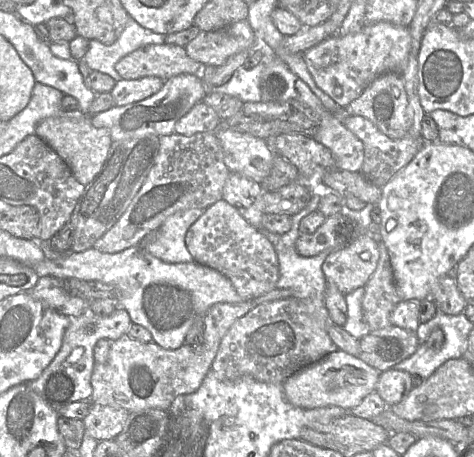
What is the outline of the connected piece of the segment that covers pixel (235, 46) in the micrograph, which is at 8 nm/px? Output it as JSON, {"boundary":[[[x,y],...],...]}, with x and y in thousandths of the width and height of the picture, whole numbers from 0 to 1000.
{"boundary":[[[508,44],[473,61],[424,68],[388,101],[395,120],[435,144],[464,144],[489,120],[525,109],[540,77],[525,48]]]}

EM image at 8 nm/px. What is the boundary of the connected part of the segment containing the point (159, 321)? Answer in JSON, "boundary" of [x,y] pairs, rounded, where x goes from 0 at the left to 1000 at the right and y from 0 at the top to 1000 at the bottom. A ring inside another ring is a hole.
{"boundary":[[[281,538],[247,554],[219,554],[192,543],[148,551],[68,582],[84,606],[158,608],[209,615],[243,637],[247,674],[264,676],[283,709],[308,718],[323,748],[348,764],[382,759],[409,707],[458,663],[504,663],[511,654],[487,615],[454,589],[414,575],[350,575],[300,538]]]}

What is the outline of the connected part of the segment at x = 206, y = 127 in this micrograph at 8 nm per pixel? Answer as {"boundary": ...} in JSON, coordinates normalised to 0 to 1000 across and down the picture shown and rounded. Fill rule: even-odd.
{"boundary":[[[422,221],[373,265],[367,289],[382,295],[451,289],[462,274],[464,258],[456,245],[428,221]]]}

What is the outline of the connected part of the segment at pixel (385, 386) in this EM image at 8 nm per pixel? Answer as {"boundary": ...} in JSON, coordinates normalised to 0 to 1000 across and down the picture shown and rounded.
{"boundary":[[[833,805],[802,814],[791,856],[810,875],[816,888],[848,877],[871,849],[869,821],[857,812]]]}

